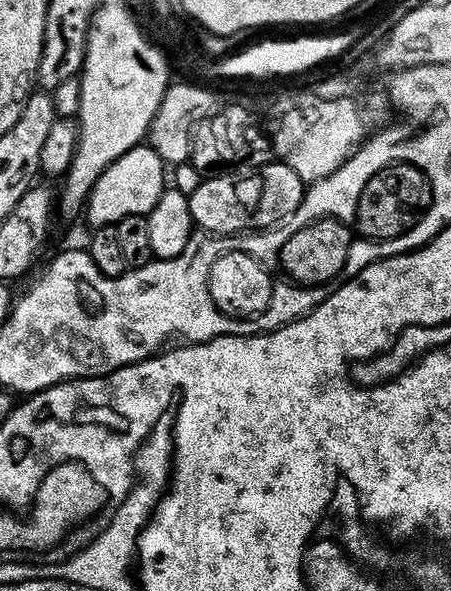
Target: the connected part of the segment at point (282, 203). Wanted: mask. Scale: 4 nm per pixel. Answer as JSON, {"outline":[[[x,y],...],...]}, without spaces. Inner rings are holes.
{"outline":[[[271,162],[252,172],[208,176],[190,195],[190,219],[206,232],[233,237],[247,230],[269,230],[290,218],[300,206],[304,185],[288,165]]]}

